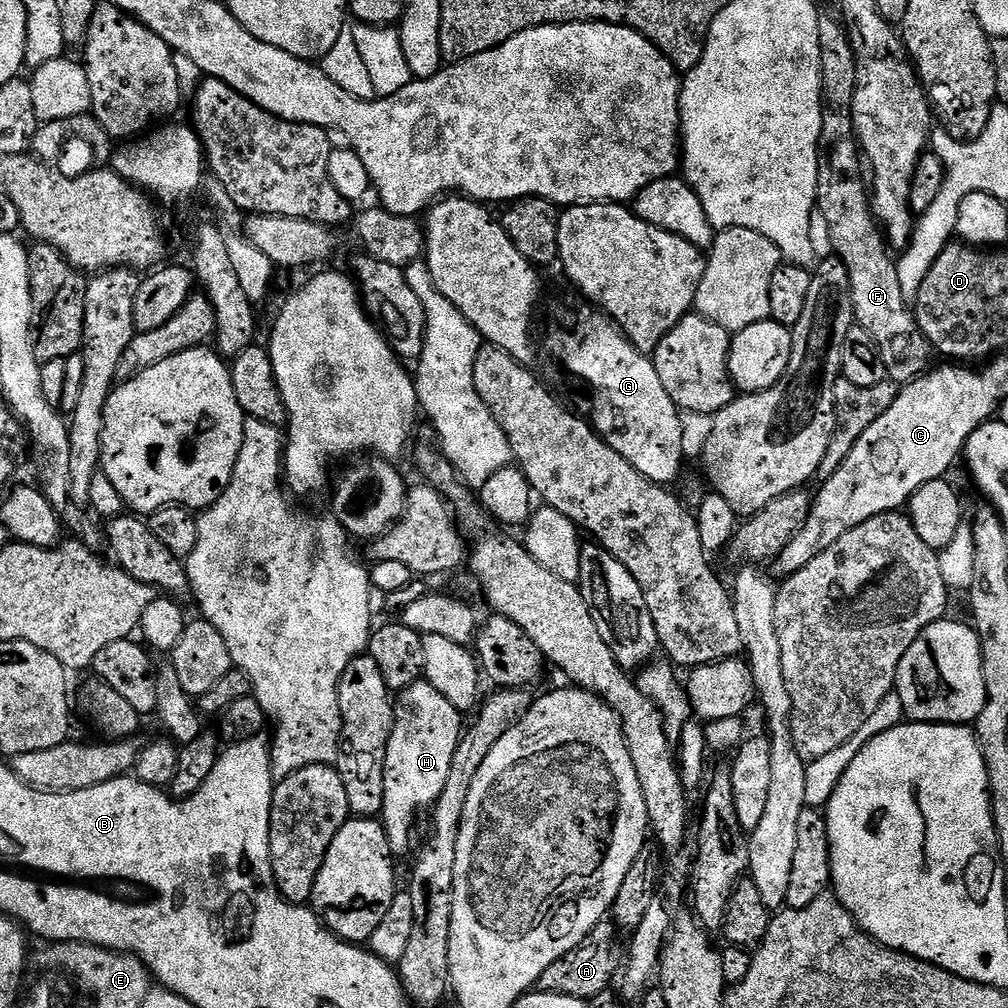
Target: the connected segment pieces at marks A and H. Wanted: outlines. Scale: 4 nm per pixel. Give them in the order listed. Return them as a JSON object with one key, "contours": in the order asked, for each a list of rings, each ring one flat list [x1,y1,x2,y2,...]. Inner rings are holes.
{"contours":[[[611,919,600,920,590,934,574,950,562,954,558,962,550,962,542,974,538,988,541,992,562,994,570,998,578,998,585,1002,593,1000,598,994,609,991,613,987,612,979,617,979,622,968,622,944,616,941,618,929]],[[421,678,404,688,395,697,396,721,386,750,386,791,382,798,379,819,386,830,393,857,400,858,412,848,412,831,420,811,431,809,446,778,450,775,450,762,462,735,462,714,433,684]]]}

